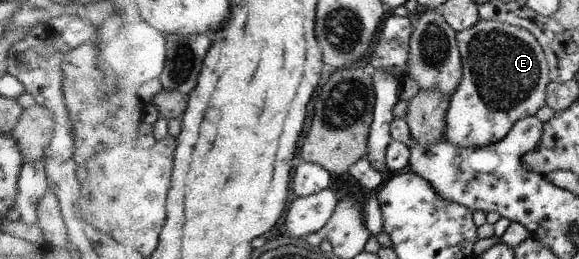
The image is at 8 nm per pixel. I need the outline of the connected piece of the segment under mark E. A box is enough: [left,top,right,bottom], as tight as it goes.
[444,20,551,148]

